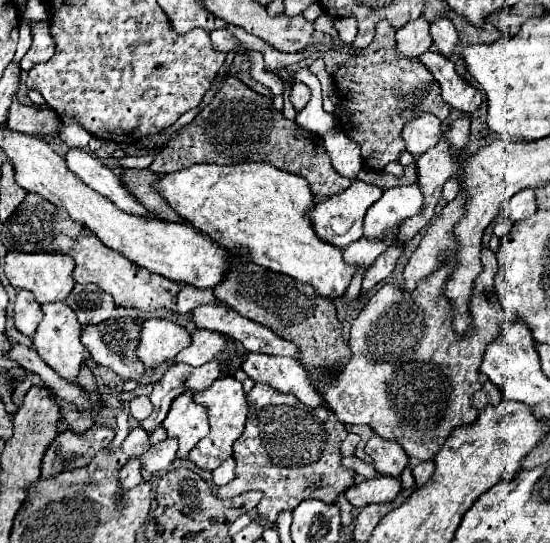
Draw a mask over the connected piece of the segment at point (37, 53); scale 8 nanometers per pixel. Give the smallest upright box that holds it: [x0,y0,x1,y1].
[21,21,55,71]

